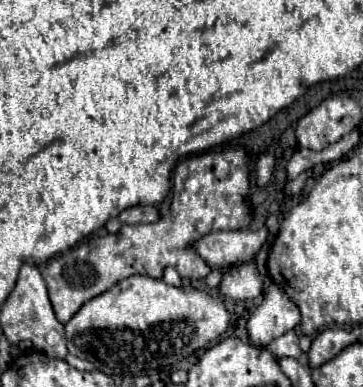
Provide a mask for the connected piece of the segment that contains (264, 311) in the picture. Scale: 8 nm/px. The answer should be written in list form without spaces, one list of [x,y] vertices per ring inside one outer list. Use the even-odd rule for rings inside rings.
[[[272,283],[264,293],[264,303],[248,319],[248,335],[252,345],[268,347],[268,343],[300,323],[298,305]]]

